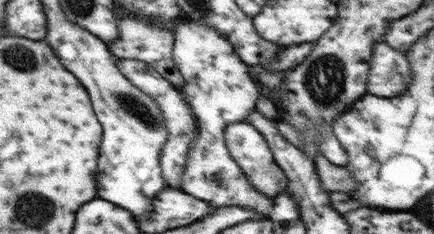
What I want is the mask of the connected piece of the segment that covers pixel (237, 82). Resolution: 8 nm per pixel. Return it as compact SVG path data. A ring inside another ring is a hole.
M182 16L173 30L173 62L185 78L185 85L177 90L189 102L197 120L197 137L187 155L179 189L214 206L249 207L261 217L268 218L274 197L253 188L245 172L231 157L224 137L227 125L246 121L246 115L255 111L259 95L265 92L261 91L260 83L257 85L253 81L255 71L241 60L231 42L227 42L213 26Z

